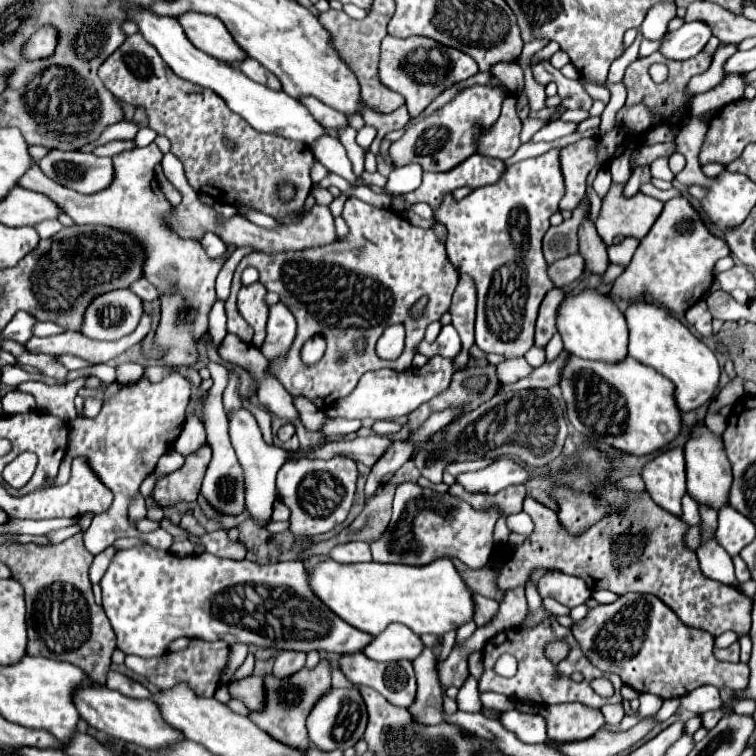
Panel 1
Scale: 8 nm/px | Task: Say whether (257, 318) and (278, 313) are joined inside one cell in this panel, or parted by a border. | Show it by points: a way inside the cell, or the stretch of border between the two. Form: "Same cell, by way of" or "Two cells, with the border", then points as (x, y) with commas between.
Two cells, with the border (261, 349), (267, 337), (266, 325), (268, 322), (269, 307)

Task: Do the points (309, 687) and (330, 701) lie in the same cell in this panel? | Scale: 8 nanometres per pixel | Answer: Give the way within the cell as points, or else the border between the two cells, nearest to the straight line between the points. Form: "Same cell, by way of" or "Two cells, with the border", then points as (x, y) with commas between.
Two cells, with the border (309, 744), (306, 727), (308, 713), (311, 713), (312, 705), (315, 705), (315, 702), (327, 692), (328, 687), (331, 687)

